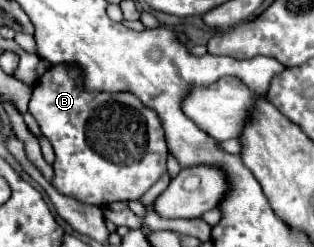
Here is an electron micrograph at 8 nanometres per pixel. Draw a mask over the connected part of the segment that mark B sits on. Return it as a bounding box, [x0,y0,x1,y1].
[28,65,168,205]

